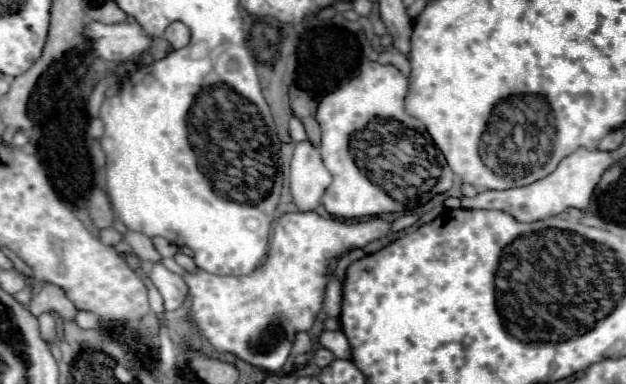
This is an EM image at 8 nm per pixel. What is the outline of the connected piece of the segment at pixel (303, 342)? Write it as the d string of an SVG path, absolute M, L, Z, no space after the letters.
M297 332L297 336L293 338L293 350L299 352L299 354L305 354L305 352L311 352L313 350L313 340L307 332Z

